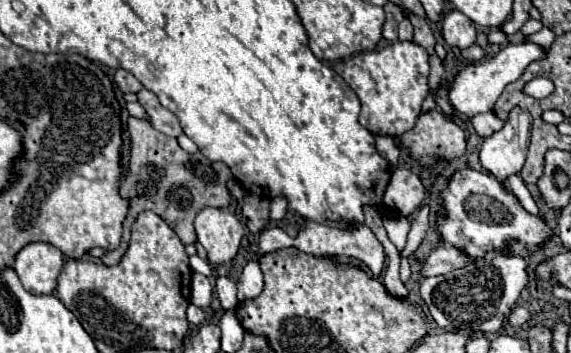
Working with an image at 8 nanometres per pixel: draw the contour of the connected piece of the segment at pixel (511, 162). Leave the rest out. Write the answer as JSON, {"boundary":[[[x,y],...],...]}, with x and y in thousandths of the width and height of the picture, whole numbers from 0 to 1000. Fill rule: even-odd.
{"boundary":[[[902,303],[891,343],[874,377],[853,388],[842,411],[839,456],[842,467],[884,530],[895,496],[912,490],[930,371],[930,320]]]}

